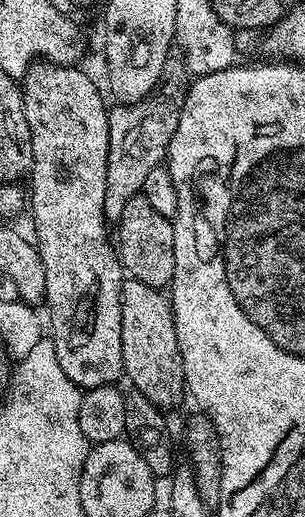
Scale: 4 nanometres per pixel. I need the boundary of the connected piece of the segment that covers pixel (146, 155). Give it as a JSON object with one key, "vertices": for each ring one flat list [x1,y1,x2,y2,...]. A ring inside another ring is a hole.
{"vertices":[[172,57,164,66,164,73,155,91,136,103,120,103,109,110,110,145,106,169,105,219,120,220,122,209,126,209,126,201,143,192,150,169,165,162,168,146,178,129,178,117,182,117,182,105,188,96,189,86,190,72,184,59]]}

